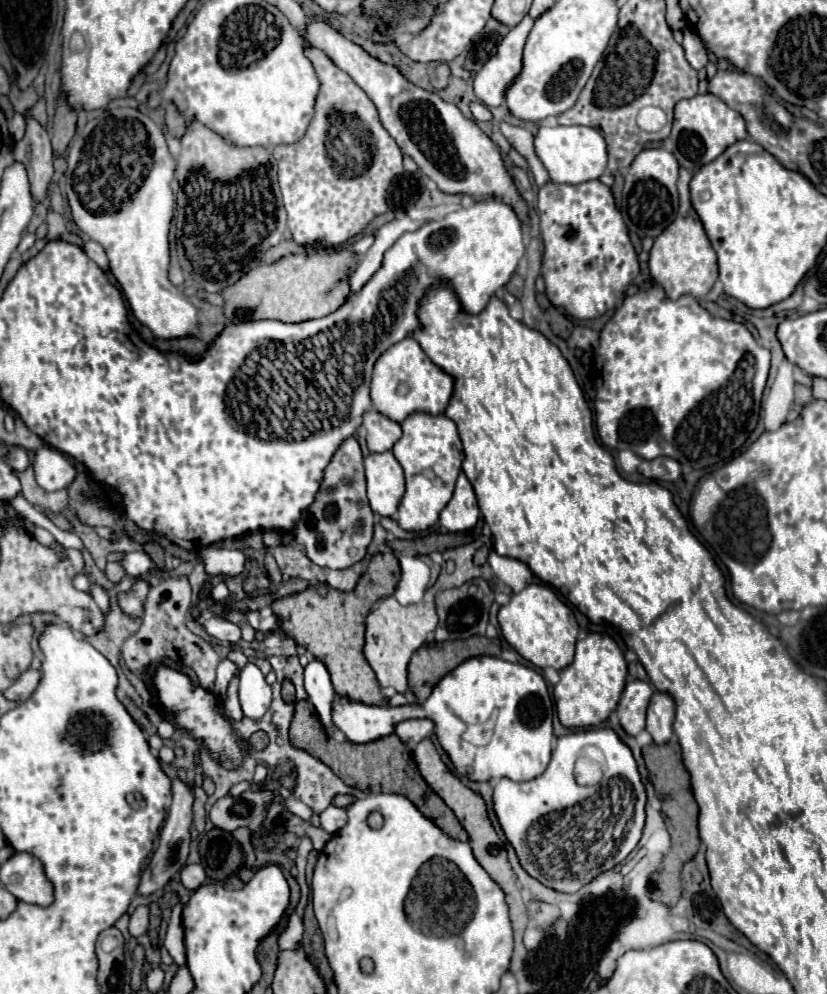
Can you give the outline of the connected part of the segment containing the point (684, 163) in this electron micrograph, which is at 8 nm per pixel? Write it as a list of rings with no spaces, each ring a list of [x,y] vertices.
[[[706,93],[706,95],[696,95],[692,99],[682,99],[676,103],[672,135],[666,141],[664,149],[668,149],[678,159],[680,167],[688,169],[690,173],[696,173],[696,169],[712,163],[720,153],[724,153],[728,145],[742,141],[746,137],[748,137],[748,131],[740,113],[730,109],[718,97]]]

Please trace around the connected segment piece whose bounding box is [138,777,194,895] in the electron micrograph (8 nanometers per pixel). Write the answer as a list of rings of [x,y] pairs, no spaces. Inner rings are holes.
[[[180,777],[172,779],[172,807],[168,811],[168,817],[164,821],[164,827],[160,831],[160,843],[150,859],[150,865],[142,873],[140,885],[138,885],[138,895],[152,895],[158,889],[164,889],[186,865],[188,865],[188,855],[190,855],[190,829],[192,829],[192,805],[194,805],[194,789],[190,783],[182,781]]]

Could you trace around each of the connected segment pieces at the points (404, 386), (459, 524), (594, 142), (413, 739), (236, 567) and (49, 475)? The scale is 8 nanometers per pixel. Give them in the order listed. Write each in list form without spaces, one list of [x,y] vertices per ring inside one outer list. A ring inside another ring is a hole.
[[[406,337],[400,343],[386,349],[374,363],[370,397],[372,397],[372,405],[378,413],[386,415],[388,419],[392,419],[396,423],[402,423],[414,411],[424,411],[430,415],[444,413],[448,399],[452,395],[452,383],[454,383],[452,377],[446,375],[442,369],[438,369],[426,357],[426,353],[420,349],[418,341],[414,341],[412,337]]]
[[[464,473],[456,481],[456,491],[450,503],[440,513],[440,525],[450,533],[462,533],[476,527],[480,519],[480,509],[476,503],[474,489]]]
[[[542,125],[538,129],[538,135],[534,137],[534,147],[536,147],[536,155],[548,169],[550,179],[554,183],[578,185],[584,181],[592,181],[592,179],[598,179],[608,167],[608,145],[604,137],[596,129],[590,129],[590,127],[582,127],[582,125],[546,127]]]
[[[408,719],[396,725],[396,735],[414,749],[422,739],[430,737],[434,733],[434,721],[430,719]]]
[[[206,547],[198,553],[198,557],[204,561],[208,575],[238,575],[242,573],[246,561],[246,555],[242,551],[218,547]]]
[[[52,447],[38,449],[34,465],[36,465],[34,467],[36,481],[46,491],[66,489],[78,475],[74,465],[58,449],[52,449]]]

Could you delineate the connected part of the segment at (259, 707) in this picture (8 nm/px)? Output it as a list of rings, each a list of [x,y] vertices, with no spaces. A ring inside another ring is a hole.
[[[248,661],[240,673],[240,705],[244,715],[250,719],[262,719],[270,707],[270,699],[270,685],[262,671]]]

